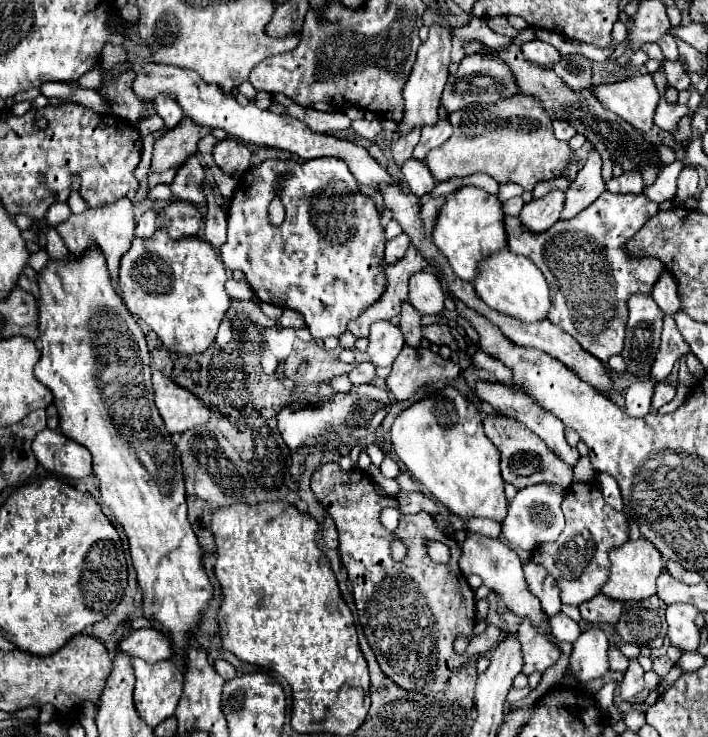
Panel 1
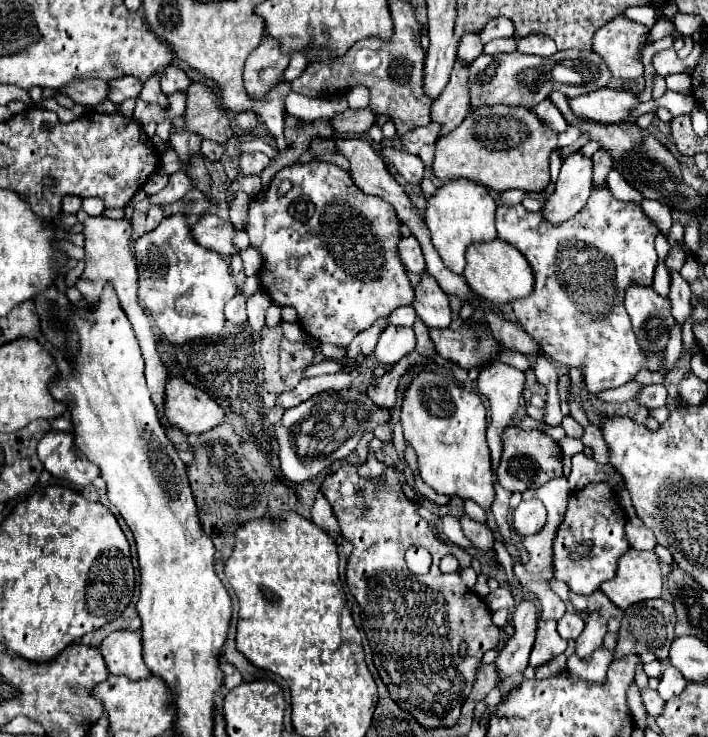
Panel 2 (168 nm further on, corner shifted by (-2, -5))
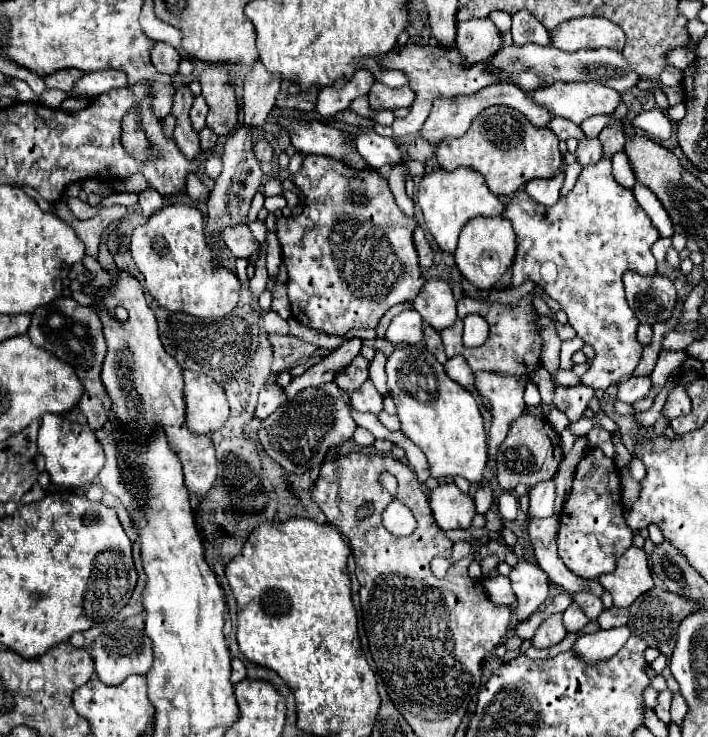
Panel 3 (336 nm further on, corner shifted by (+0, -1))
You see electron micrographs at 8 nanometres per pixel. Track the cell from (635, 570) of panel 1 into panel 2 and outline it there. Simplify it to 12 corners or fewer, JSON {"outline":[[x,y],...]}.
{"outline":[[629,548],[601,590],[621,610],[659,598],[659,558]]}

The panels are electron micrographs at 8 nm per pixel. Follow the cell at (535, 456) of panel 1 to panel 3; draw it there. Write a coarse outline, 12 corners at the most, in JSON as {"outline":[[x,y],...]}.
{"outline":[[525,412],[497,456],[503,490],[555,476],[561,440]]}

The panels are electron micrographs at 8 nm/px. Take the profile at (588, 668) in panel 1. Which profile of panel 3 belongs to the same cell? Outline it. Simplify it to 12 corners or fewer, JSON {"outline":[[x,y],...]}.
{"outline":[[573,594],[573,600],[591,622],[603,612],[601,598],[593,594]]}

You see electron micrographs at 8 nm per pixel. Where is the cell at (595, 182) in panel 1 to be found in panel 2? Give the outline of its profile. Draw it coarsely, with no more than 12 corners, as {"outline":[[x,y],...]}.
{"outline":[[597,150],[593,156],[593,184],[603,186],[613,168],[611,154]]}

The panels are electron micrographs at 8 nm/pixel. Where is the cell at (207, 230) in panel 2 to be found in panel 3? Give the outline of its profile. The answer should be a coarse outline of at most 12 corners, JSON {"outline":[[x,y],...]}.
{"outline":[[247,224],[225,228],[221,240],[233,258],[259,246]]}

